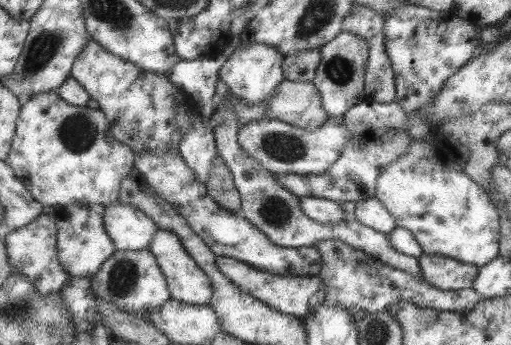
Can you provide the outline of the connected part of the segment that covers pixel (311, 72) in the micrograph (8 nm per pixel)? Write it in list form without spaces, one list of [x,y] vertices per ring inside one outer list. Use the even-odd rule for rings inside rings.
[[[320,48],[285,55],[282,62],[284,79],[301,83],[312,82],[320,60]]]

